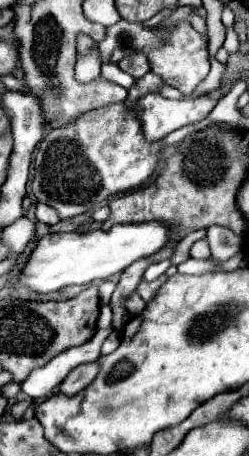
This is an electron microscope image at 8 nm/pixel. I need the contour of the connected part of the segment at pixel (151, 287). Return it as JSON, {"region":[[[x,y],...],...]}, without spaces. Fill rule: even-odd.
{"region":[[[161,276],[161,278],[157,278],[157,280],[153,280],[153,282],[147,282],[145,278],[141,278],[141,282],[139,282],[139,286],[137,286],[137,294],[145,300],[145,302],[149,302],[155,294],[157,294],[157,288],[161,288],[161,284],[167,280],[167,276]]]}

